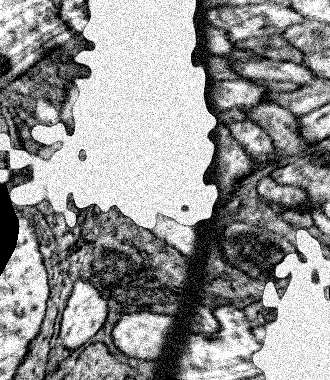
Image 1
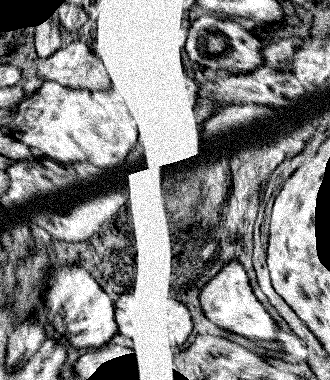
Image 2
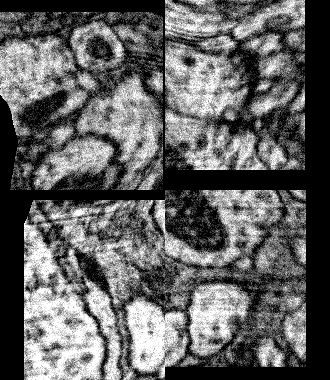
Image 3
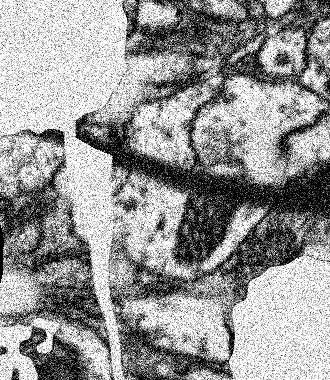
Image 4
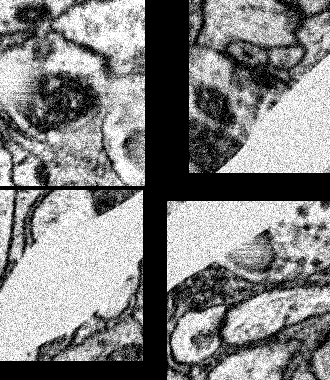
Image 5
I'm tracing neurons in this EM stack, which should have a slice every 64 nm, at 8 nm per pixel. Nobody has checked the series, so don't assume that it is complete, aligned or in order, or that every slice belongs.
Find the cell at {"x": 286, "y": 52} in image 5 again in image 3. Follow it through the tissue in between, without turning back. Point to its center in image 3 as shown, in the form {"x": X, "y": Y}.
{"x": 281, "y": 96}

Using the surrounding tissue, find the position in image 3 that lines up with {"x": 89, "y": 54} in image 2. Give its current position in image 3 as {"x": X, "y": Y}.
{"x": 154, "y": 47}

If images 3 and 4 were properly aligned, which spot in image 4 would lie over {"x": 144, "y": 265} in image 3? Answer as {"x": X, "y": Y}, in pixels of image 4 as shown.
{"x": 302, "y": 224}

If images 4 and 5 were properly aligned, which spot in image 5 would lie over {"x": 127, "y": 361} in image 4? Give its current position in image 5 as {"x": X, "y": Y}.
{"x": 302, "y": 341}

